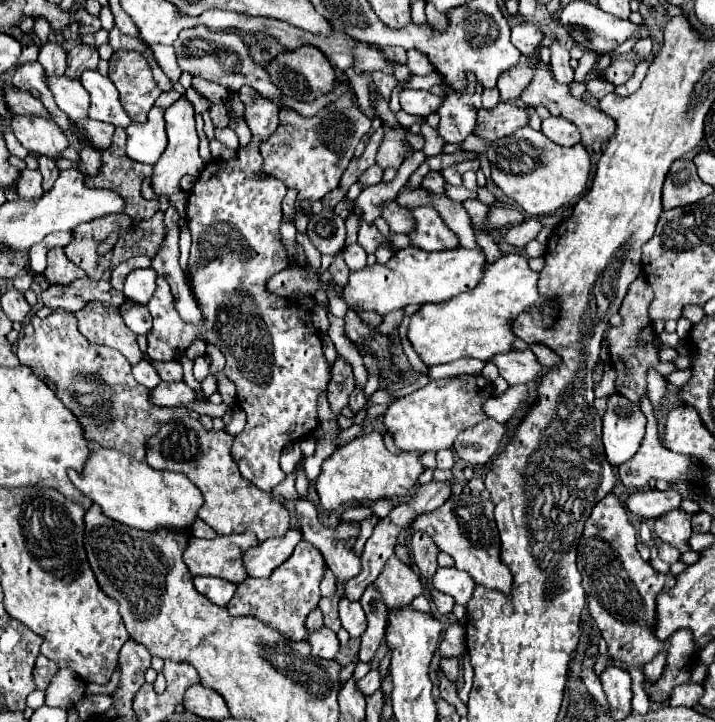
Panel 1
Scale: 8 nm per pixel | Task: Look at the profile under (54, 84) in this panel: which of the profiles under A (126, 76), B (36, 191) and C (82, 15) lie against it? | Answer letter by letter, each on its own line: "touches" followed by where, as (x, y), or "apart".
A: apart
B: apart
C: apart

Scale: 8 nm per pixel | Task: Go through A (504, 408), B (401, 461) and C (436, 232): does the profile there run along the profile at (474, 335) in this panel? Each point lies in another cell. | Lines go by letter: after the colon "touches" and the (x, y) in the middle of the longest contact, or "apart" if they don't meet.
A: apart
B: apart
C: apart

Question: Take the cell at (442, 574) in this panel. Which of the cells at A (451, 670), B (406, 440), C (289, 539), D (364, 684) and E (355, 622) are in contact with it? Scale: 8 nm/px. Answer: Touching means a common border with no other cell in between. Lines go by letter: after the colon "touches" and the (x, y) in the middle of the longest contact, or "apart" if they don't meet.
A: apart
B: apart
C: apart
D: apart
E: apart

